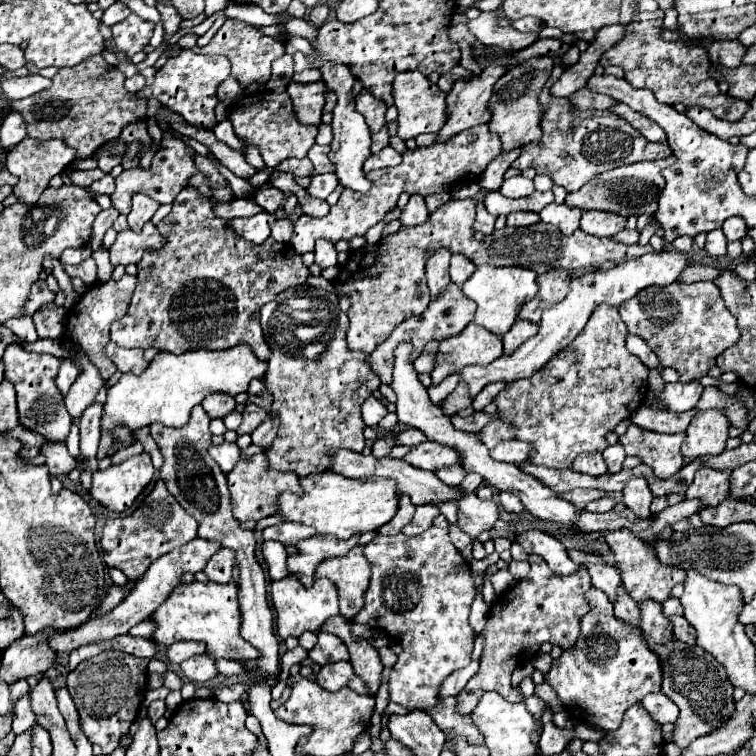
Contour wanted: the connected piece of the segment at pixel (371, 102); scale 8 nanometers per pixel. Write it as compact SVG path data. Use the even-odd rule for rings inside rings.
M362 91L356 97L356 111L360 111L360 115L364 115L372 133L380 131L386 125L386 119L384 119L386 109L388 107L384 107L384 103L380 103L380 99L376 99L370 91Z

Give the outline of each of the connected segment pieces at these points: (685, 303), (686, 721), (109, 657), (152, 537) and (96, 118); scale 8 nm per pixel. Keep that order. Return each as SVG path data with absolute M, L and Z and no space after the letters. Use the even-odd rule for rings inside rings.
M712 281L692 285L672 283L666 287L646 287L632 299L620 305L622 321L628 331L640 335L646 345L660 357L664 367L672 367L680 375L680 383L688 383L708 375L716 365L720 351L732 347L738 339L736 317L724 307L720 291Z
M670 641L666 645L650 645L650 649L658 653L662 661L662 671L664 671L662 693L668 699L672 699L680 709L680 717L674 723L674 737L672 737L676 747L684 749L696 737L706 735L728 721L728 717L734 711L734 701L732 701L732 691L728 689L730 685L728 675L716 659L712 659L706 651L700 651L700 647L690 647L682 641Z
M104 651L88 661L82 661L66 679L68 691L80 715L80 727L94 745L102 747L104 755L110 755L120 745L120 737L130 731L130 725L140 713L148 679L146 667L148 659L118 651Z
M156 481L152 493L144 499L142 507L138 507L128 517L110 519L104 525L100 545L108 567L118 567L128 579L138 579L146 573L150 563L156 561L160 555L192 541L196 537L196 531L198 531L196 519L190 517L180 507L180 503L168 493L164 481Z
M94 55L92 59L86 59L84 63L76 67L64 67L52 77L52 87L30 95L20 101L12 101L6 107L8 111L20 111L24 115L24 121L28 123L28 137L38 141L50 141L50 139L62 139L68 147L76 151L76 159L88 159L92 157L102 145L108 141L114 141L120 137L120 131L128 125L138 121L140 117L146 117L146 101L136 97L134 93L126 91L124 87L124 73L104 61L102 55Z

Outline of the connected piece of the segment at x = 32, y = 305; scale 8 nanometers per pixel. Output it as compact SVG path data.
M36 281L32 291L30 291L30 297L28 297L28 303L24 305L24 315L34 315L42 305L48 305L54 301L54 293L46 287L46 281Z

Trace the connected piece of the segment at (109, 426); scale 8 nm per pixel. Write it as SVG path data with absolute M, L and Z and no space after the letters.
M236 345L224 351L186 351L182 355L170 355L166 351L158 353L156 359L144 369L144 373L132 375L124 373L122 379L108 389L108 401L104 405L102 427L112 433L116 423L126 423L130 431L162 423L168 427L184 427L190 419L192 407L200 405L210 393L226 393L236 397L248 391L252 379L264 379L266 361L258 359L248 345Z

